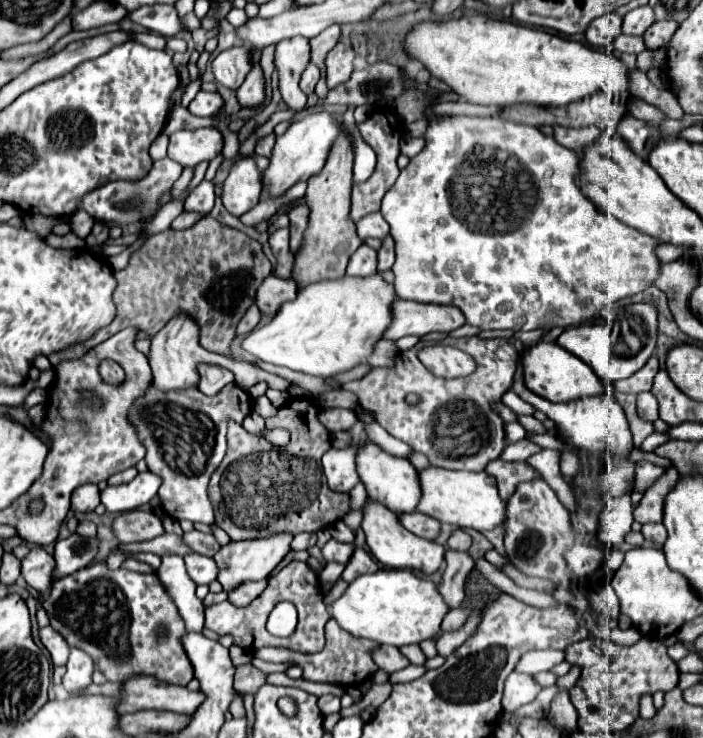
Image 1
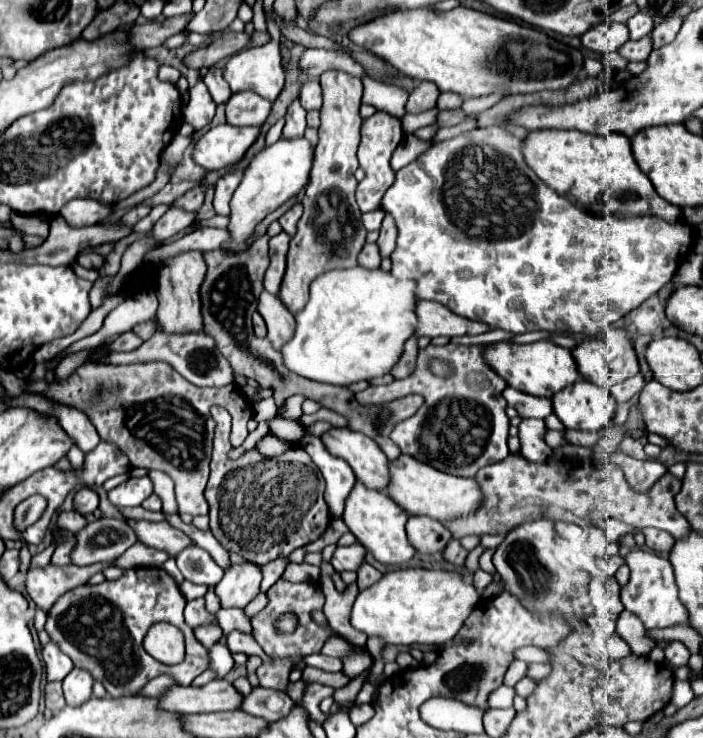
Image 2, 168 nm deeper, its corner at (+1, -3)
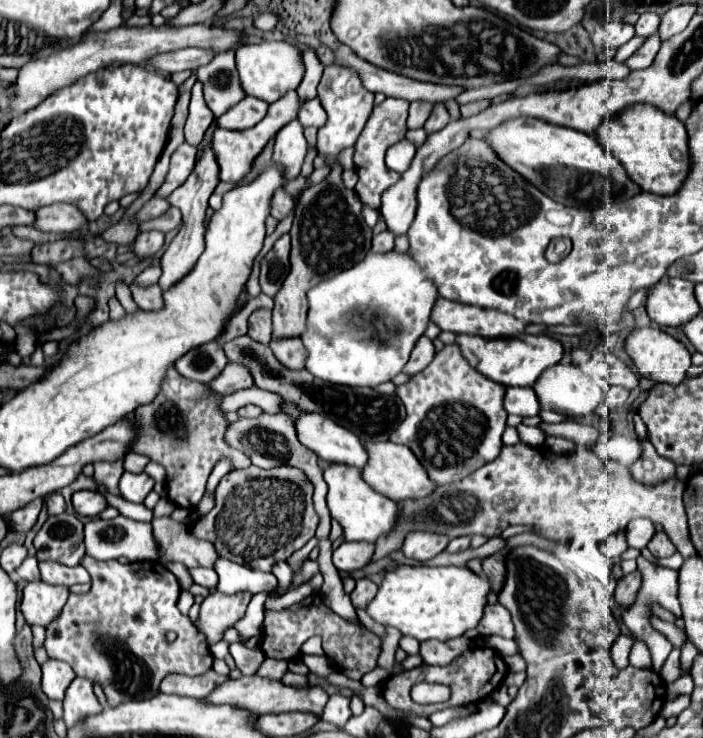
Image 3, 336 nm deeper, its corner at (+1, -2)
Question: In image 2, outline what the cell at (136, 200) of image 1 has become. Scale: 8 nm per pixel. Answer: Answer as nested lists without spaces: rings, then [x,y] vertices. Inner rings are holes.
[[[73,199],[59,211],[59,215],[67,225],[87,227],[103,223],[111,215],[111,205],[101,205],[93,199]]]

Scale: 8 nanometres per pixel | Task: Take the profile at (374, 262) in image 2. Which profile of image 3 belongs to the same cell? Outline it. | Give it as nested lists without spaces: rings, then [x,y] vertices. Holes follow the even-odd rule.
[[[385,230],[385,232],[377,234],[377,236],[373,236],[371,252],[381,254],[381,252],[389,252],[389,250],[393,250],[393,240],[395,240],[395,236],[393,236],[389,230]]]

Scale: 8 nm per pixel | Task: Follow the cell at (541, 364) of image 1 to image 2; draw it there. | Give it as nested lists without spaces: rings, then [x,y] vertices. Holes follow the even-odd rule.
[[[549,339],[527,343],[527,345],[517,345],[513,341],[491,343],[491,345],[485,345],[483,359],[497,375],[501,375],[507,381],[507,385],[537,397],[553,397],[557,391],[565,389],[567,385],[573,385],[579,379],[577,365],[571,357],[571,351],[555,345]]]

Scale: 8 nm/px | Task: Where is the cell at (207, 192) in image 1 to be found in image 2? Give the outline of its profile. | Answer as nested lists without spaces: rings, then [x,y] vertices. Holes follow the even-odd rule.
[[[169,209],[151,229],[149,237],[153,237],[157,243],[165,243],[169,237],[177,235],[179,231],[187,229],[195,221],[197,213],[185,213],[181,209]]]

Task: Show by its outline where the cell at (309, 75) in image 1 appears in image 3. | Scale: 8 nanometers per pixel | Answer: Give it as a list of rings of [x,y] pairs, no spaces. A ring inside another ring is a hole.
[[[313,98],[313,100],[307,100],[301,104],[299,108],[299,122],[303,126],[315,126],[315,128],[321,128],[327,120],[327,114],[319,102],[319,98]]]

